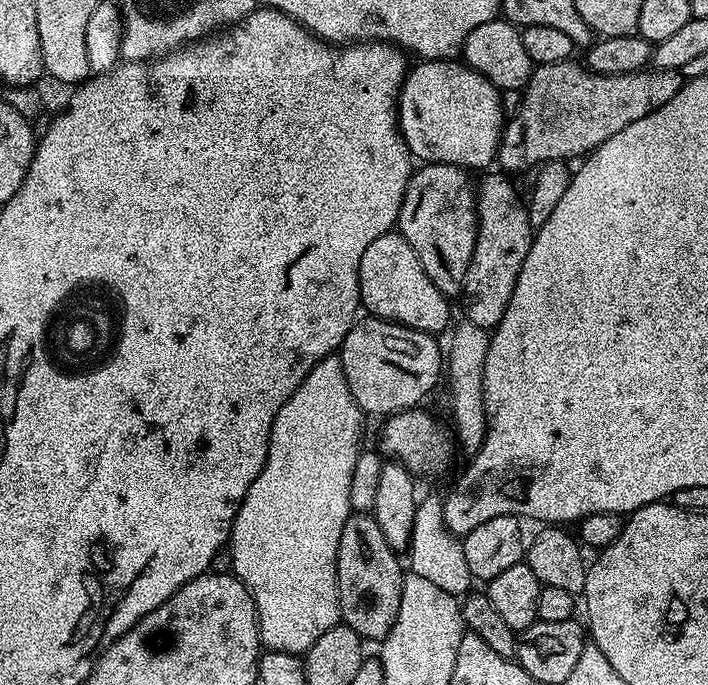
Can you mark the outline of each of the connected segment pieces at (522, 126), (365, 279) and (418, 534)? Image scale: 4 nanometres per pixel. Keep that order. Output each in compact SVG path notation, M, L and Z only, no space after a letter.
M566 59L557 64L538 64L533 67L532 77L522 89L519 108L515 116L505 123L500 148L496 151L496 160L505 168L501 168L505 173L513 174L519 168L532 170L552 160L568 162L571 156L583 157L602 146L606 138L614 138L618 130L626 130L630 122L638 122L638 118L646 118L646 114L658 110L658 106L666 106L666 102L678 94L685 81L679 72L655 66L630 74L607 76L589 72L583 63L572 63L571 59Z
M393 230L382 234L382 238L374 238L374 242L370 242L370 246L366 246L366 254L362 254L362 262L360 263L360 303L366 309L369 308L371 315L378 320L392 320L395 324L404 324L408 328L413 328L419 332L431 332L440 334L444 327L447 329L448 324L448 304L449 297L442 294L442 290L438 290L438 286L434 286L434 282L430 282L430 278L426 275L426 270L422 270L422 262L418 262L418 254L414 254L414 250L410 250L410 242L406 242L406 238L402 238L399 231Z
M422 498L417 501L408 558L408 566L412 572L429 579L434 586L441 587L454 597L465 595L471 589L470 584L474 582L472 571L467 565L463 543L445 526L443 499Z

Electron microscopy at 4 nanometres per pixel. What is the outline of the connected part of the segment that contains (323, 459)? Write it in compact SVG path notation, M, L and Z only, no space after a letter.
M336 354L322 358L322 362L318 362L310 370L310 374L306 374L302 386L298 386L298 390L294 390L294 394L290 394L290 398L284 403L282 410L278 410L278 414L274 418L274 426L268 443L268 457L258 474L258 478L254 478L254 482L234 518L230 537L230 549L232 548L231 571L248 587L248 592L251 594L256 607L256 617L260 623L260 643L269 652L285 652L295 656L307 654L310 646L314 646L314 642L318 642L318 638L322 638L322 634L326 634L326 630L330 630L335 624L341 623L339 594L336 591L336 555L338 554L339 538L342 536L343 527L346 526L352 512L350 477L354 475L354 462L358 462L362 451L360 435L364 432L363 419L365 420L365 417L350 394L350 386L346 386L346 374L342 370L340 357Z

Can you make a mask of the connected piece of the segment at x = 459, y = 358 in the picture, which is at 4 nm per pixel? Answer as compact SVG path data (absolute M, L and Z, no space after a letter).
M467 322L453 327L452 341L446 344L446 384L452 390L452 420L456 423L454 436L468 454L474 454L482 446L488 429L486 406L484 405L484 367L490 332Z

